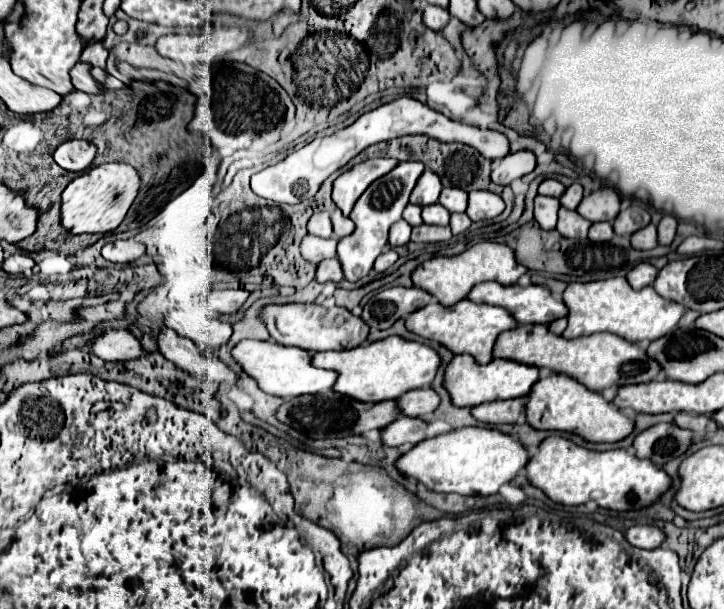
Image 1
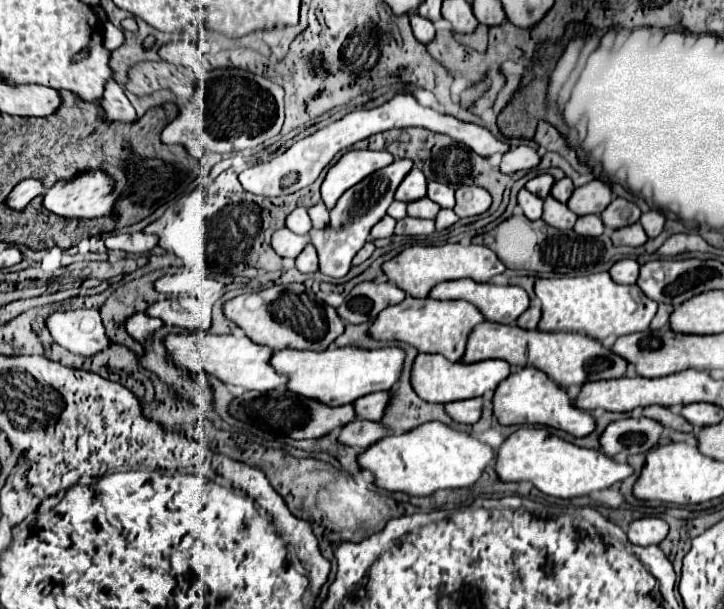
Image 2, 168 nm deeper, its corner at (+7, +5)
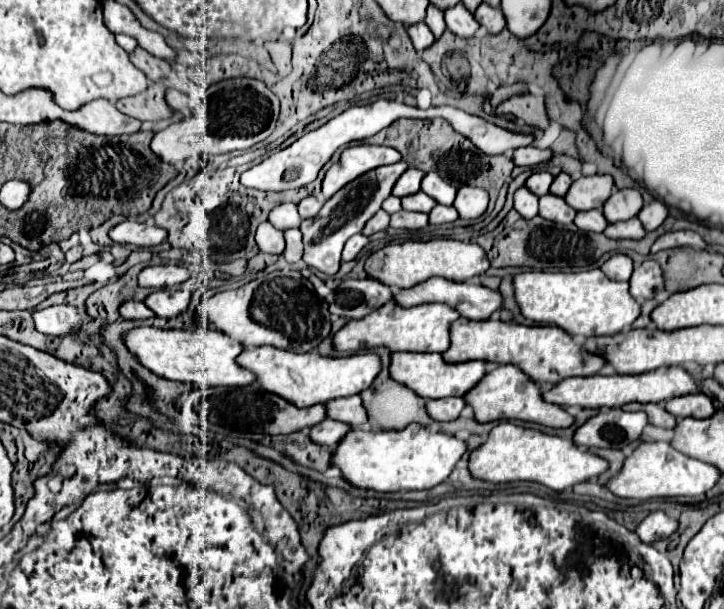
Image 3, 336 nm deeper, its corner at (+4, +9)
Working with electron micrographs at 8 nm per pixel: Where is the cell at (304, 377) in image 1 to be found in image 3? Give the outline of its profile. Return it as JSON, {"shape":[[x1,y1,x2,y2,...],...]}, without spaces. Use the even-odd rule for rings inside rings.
{"shape":[[137,327,123,335,123,343,133,353,133,357,147,367,151,373,177,381,177,383,191,383,191,385,207,385,207,387,243,387,255,381,251,377,251,371,239,367,235,363,237,355,243,351,241,343,221,335,221,331,215,329,195,329,195,331,183,331,183,329,155,329,155,327]]}

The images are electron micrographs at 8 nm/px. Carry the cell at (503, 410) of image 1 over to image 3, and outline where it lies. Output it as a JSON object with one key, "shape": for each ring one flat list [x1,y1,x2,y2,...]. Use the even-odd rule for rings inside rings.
{"shape":[[443,397,443,399,433,399,425,403,427,415,435,421,455,421,465,407,461,397]]}

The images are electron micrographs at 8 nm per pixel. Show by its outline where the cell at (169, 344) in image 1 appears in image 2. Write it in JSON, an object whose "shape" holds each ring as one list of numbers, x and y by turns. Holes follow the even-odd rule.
{"shape":[[136,313,136,315,132,315,132,317,128,319,128,323,126,323,128,333,130,333,138,343,142,343,142,345,146,345,148,339,150,339,150,335,152,335,154,331,158,331,160,327,164,327,164,323,162,323,160,319,148,317,146,313]]}

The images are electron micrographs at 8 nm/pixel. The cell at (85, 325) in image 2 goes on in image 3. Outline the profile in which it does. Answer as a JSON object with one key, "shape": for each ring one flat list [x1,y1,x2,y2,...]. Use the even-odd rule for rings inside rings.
{"shape":[[53,305,47,309,33,311,35,329,45,335,65,335,79,333,81,325,87,321,87,313,79,313,71,305]]}

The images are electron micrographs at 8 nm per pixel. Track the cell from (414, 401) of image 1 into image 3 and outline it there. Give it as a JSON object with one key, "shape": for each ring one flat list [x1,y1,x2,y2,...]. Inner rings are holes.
{"shape":[[357,395,333,399,331,403,325,403,325,409,327,409,327,417,329,419,347,423,353,429,367,423,367,413,363,411,363,405,359,403]]}

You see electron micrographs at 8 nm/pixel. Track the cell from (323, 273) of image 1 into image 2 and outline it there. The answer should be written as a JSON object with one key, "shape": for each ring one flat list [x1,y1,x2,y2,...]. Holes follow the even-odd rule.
{"shape":[[308,245,300,257,296,257,296,269,300,273,316,273,320,267,318,267,318,253,314,249,314,245]]}

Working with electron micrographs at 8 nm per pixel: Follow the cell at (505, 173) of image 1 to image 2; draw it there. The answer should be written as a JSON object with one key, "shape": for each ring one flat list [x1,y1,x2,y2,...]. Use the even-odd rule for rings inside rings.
{"shape":[[518,145,518,147,510,149,508,153,504,153,502,163,500,163,500,171,502,173,516,173,520,169,532,169,538,163,540,163,540,157,532,147]]}

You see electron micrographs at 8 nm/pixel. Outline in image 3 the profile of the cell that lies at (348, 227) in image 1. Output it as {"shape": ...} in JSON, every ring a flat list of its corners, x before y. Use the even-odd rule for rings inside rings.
{"shape":[[305,197,305,199,301,199,299,203,297,203,297,209,299,209,299,215,303,217,303,219,307,219,307,217,315,217,317,213,319,213,319,209,321,209,321,201,317,201,315,197]]}

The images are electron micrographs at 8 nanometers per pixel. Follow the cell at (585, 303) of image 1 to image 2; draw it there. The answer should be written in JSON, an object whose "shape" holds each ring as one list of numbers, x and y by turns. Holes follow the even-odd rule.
{"shape":[[610,273,536,279,534,291,542,301,540,331,578,331,594,337,605,347,612,346,620,335,648,329,658,311,658,303,648,299,638,285,620,285,612,281]]}

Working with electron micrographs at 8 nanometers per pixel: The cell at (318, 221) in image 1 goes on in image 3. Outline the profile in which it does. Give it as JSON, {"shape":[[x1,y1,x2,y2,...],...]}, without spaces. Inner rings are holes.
{"shape":[[281,203,281,205,271,209,267,221,277,229,287,229,287,227,299,227,301,217,297,213,297,205,295,203]]}

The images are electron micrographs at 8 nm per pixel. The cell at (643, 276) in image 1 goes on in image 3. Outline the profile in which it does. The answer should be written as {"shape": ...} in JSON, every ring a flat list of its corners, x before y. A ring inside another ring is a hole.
{"shape":[[611,255,601,267,599,267,611,281,627,281,633,271,633,261,627,255]]}

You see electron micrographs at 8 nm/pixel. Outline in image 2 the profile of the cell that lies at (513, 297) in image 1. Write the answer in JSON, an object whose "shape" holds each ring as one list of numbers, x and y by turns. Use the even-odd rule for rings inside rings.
{"shape":[[472,279,444,281,432,291,432,299,464,299,484,311,488,321,514,325,516,319,530,307,530,297,516,285,476,283]]}

